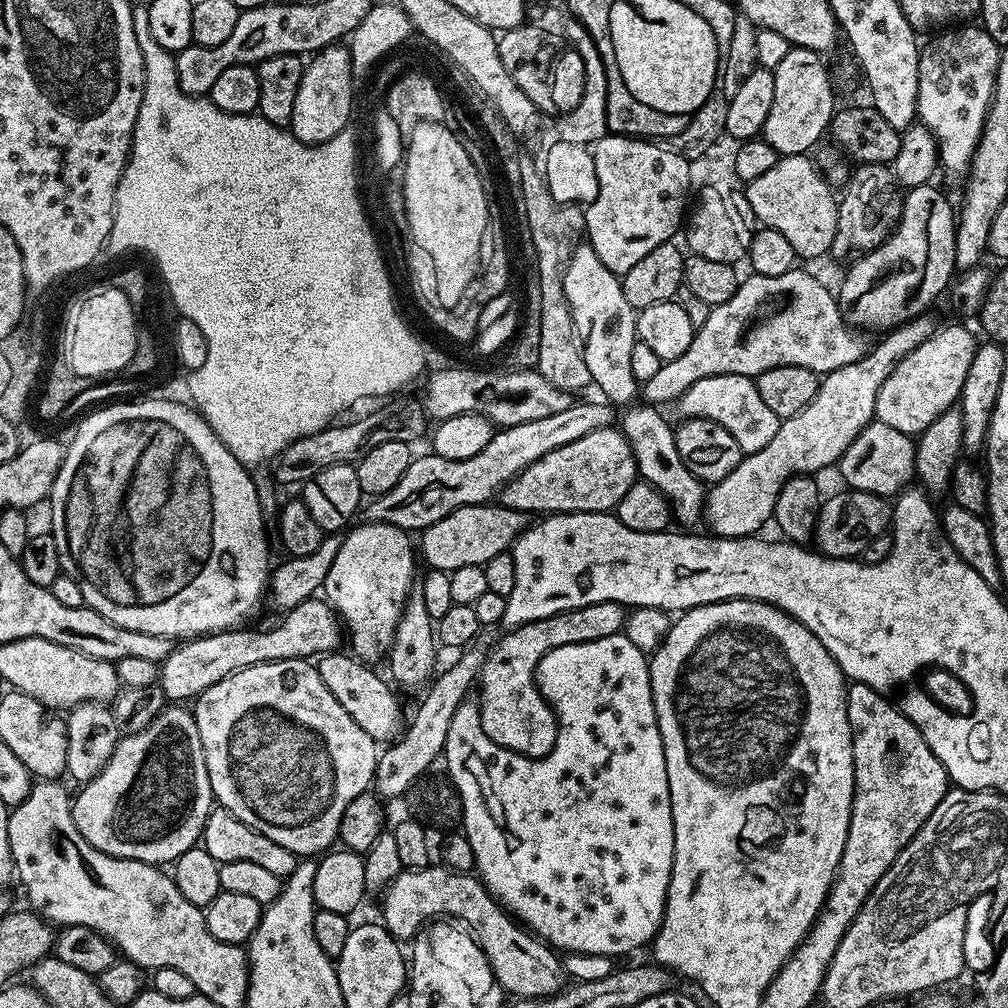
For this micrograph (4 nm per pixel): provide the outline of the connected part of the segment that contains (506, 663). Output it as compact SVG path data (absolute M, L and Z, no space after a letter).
M598 602L569 612L550 614L550 618L511 629L505 635L508 637L498 641L492 652L490 648L485 655L478 677L480 720L491 740L498 746L529 756L532 760L549 756L558 738L558 726L555 712L536 685L538 662L542 662L542 658L546 658L546 654L558 646L621 635L625 619L625 605Z

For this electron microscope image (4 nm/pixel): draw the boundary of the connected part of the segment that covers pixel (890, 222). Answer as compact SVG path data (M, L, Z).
M861 164L851 169L838 200L838 226L834 230L833 249L863 254L873 252L896 228L904 209L902 189L891 167L886 164Z

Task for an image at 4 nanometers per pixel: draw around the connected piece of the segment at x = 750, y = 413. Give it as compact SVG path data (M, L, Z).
M722 374L721 376L711 376L702 378L690 386L680 395L678 401L680 407L680 416L687 418L690 416L704 416L708 420L718 422L738 442L741 453L757 452L778 434L778 426L781 419L762 402L762 394L758 394L756 381L750 376L735 376L734 374Z

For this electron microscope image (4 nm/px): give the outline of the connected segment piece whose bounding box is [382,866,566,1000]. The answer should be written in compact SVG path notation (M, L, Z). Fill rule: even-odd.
M447 866L439 867L402 870L383 892L382 923L397 940L411 941L425 924L437 918L455 918L475 936L477 944L490 962L496 980L509 997L521 1000L542 998L552 996L565 987L564 968L556 961L557 953L539 936L521 927L488 893L483 880Z

